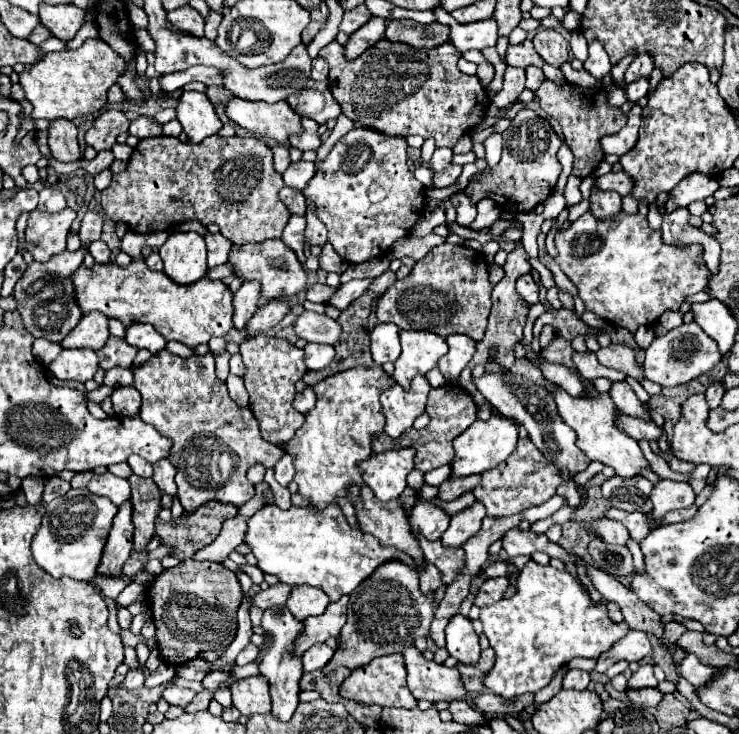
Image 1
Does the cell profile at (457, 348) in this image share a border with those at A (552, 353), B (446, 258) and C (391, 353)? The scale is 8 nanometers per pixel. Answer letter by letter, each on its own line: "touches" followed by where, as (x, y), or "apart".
A: apart
B: touches (464, 334)
C: apart

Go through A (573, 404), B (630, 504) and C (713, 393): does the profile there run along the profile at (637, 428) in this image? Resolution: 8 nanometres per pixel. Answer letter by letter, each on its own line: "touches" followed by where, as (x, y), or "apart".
A: touches (622, 429)
B: apart
C: apart

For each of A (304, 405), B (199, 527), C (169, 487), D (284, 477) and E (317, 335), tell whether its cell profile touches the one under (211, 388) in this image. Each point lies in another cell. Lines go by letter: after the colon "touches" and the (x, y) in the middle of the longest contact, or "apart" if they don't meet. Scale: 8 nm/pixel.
A: apart
B: touches (208, 501)
C: touches (174, 475)
D: touches (278, 460)
E: apart

